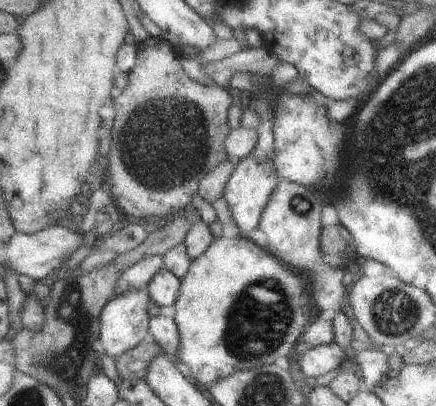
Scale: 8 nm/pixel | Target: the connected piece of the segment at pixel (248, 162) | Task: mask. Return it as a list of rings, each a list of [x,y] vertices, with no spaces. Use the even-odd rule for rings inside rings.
[[[254,98],[250,101],[259,114],[259,120],[261,124],[257,126],[256,130],[259,132],[258,141],[255,148],[249,152],[243,159],[240,159],[238,165],[233,170],[233,174],[229,176],[229,180],[225,185],[222,198],[227,202],[229,206],[229,212],[231,212],[231,220],[233,224],[240,230],[240,236],[249,234],[252,230],[258,227],[261,215],[273,190],[279,186],[281,178],[275,174],[273,170],[273,164],[271,164],[271,158],[275,154],[274,146],[274,134],[273,134],[273,120],[275,120],[275,114],[273,114],[273,108],[277,104],[273,104],[273,100],[266,100],[265,98]]]

